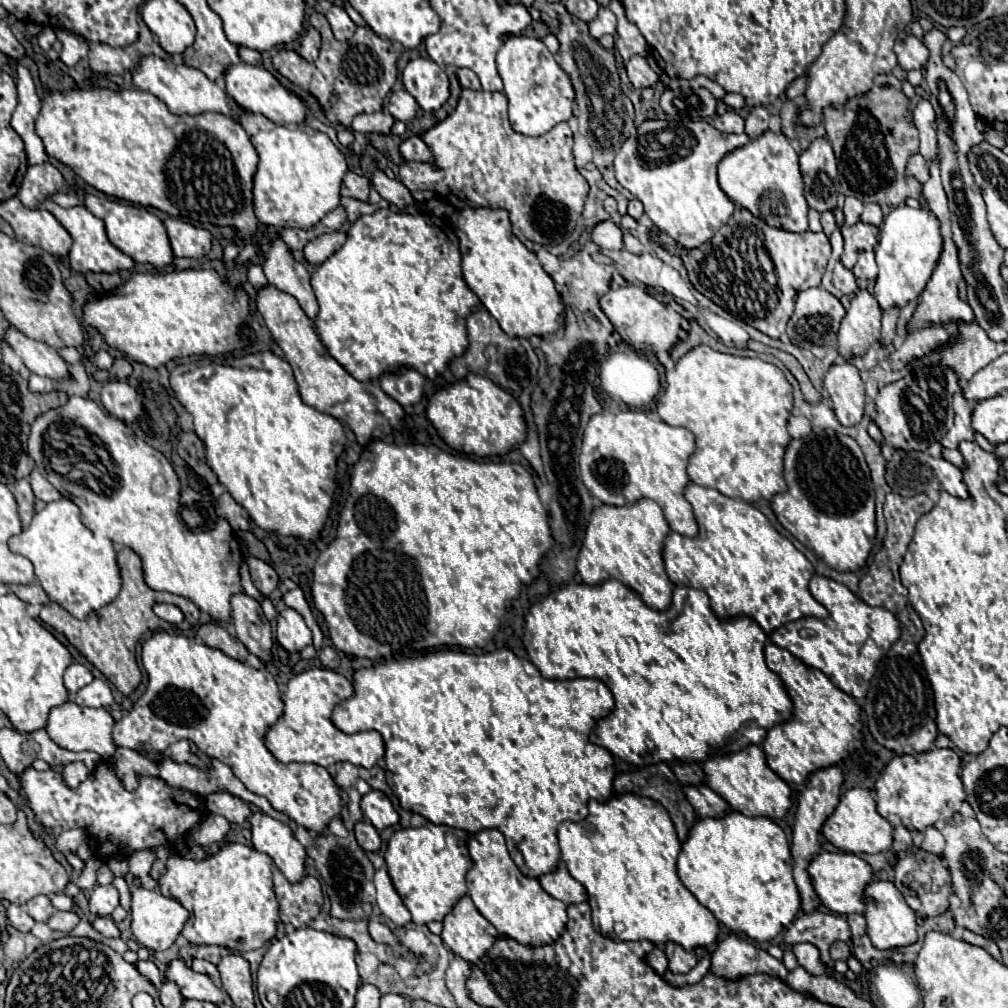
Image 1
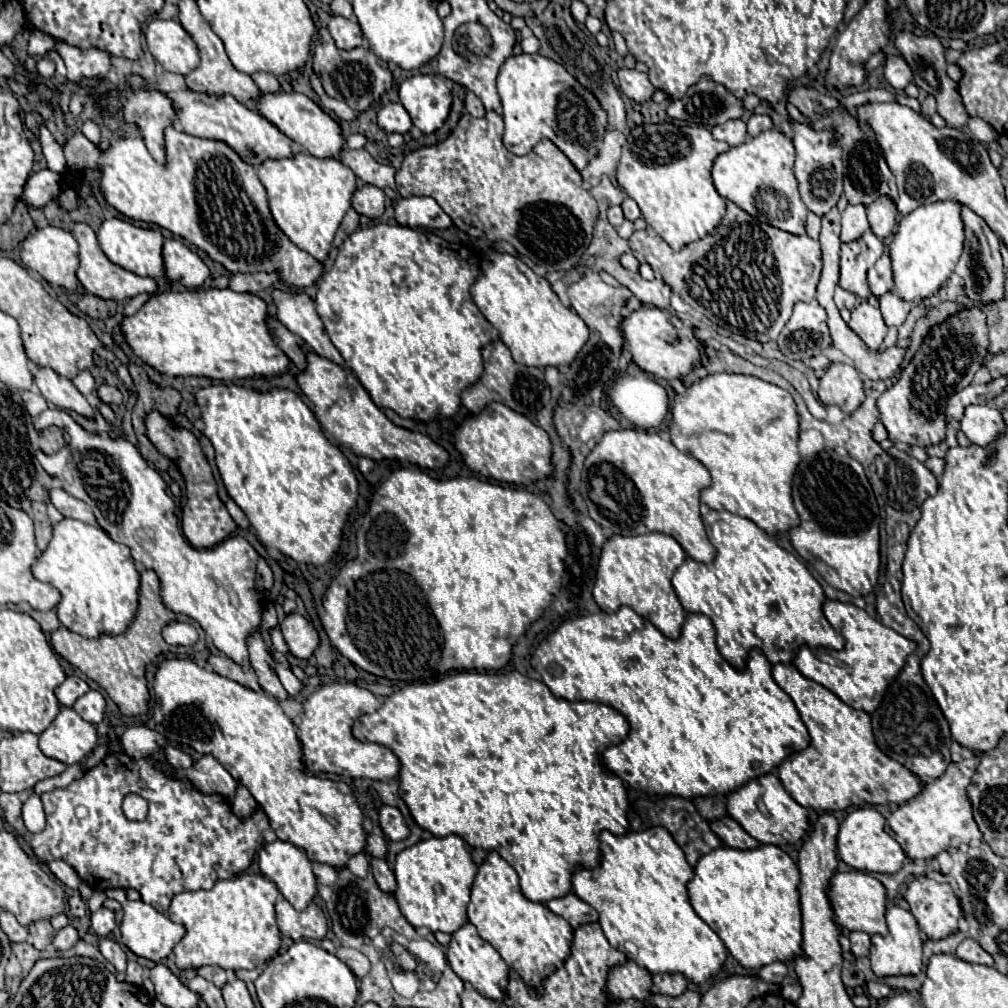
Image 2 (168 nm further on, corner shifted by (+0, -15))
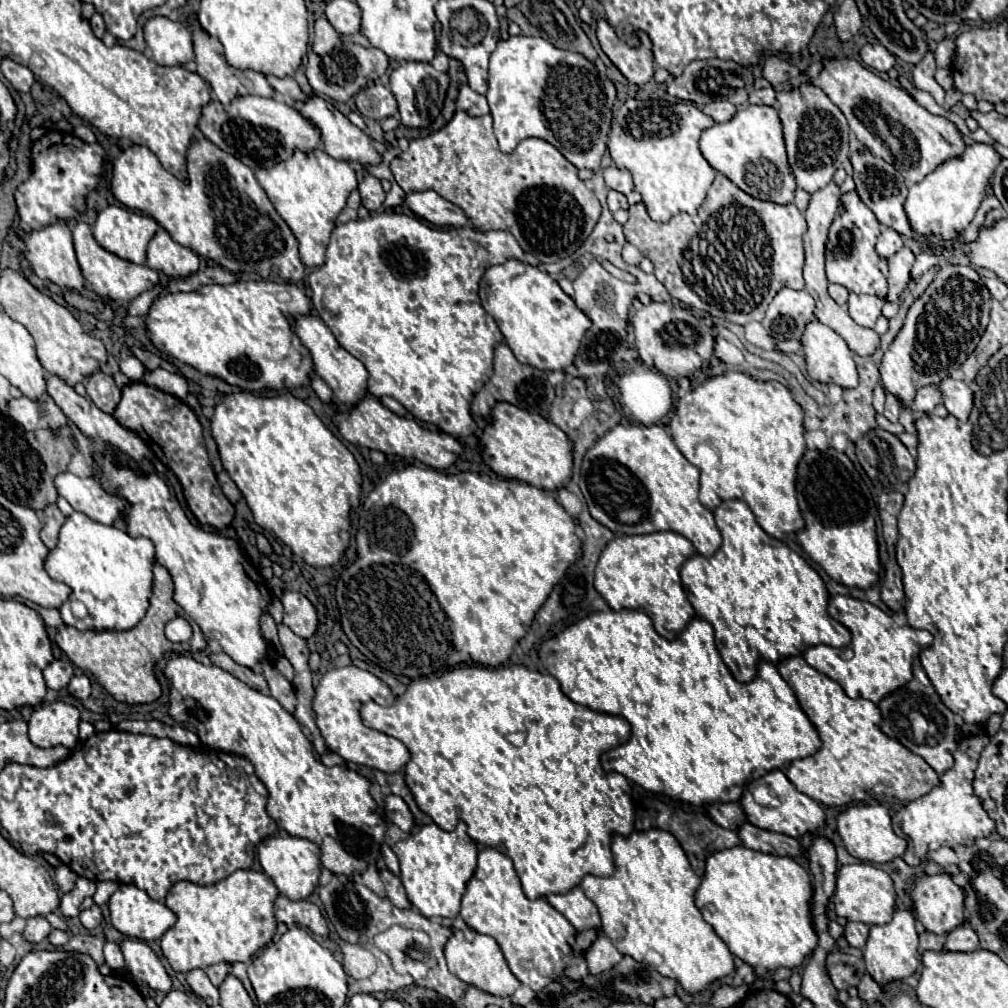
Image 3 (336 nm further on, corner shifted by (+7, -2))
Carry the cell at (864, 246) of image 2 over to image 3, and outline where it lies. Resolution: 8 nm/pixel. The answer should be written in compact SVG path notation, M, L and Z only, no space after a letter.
M855 191L843 197L845 213L837 215L827 241L827 279L839 283L853 293L869 293L883 299L887 295L887 261L875 255L875 243L879 237L879 221L873 211L859 199Z

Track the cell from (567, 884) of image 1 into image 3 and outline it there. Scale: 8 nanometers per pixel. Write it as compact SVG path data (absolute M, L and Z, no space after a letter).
M575 887L567 893L559 893L559 895L549 895L547 901L567 917L567 921L577 929L589 929L589 927L599 927L599 913L595 903L583 893L581 887Z

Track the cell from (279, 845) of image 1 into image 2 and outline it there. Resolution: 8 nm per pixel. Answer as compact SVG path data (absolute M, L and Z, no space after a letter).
M276 840L276 842L268 842L260 848L258 852L258 864L260 864L260 870L262 874L274 882L278 886L278 890L282 892L282 896L296 908L296 910L304 910L312 898L316 896L316 876L312 872L312 862L308 860L306 852L302 848L296 848L294 844L290 842L282 842L282 840Z

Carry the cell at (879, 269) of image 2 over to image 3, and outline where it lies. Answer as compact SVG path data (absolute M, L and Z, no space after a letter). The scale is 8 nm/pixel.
M883 229L883 233L879 235L879 241L875 245L877 255L887 261L891 255L895 255L901 249L903 249L903 241L901 241L899 233L897 231L891 231L891 229Z

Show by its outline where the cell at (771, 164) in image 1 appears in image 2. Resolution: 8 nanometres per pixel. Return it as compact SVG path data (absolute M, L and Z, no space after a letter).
M776 128L760 132L748 138L740 146L732 146L718 154L712 166L714 186L722 198L732 200L760 222L768 222L780 230L792 234L804 234L808 208L798 194L798 182L794 178L794 146L792 140Z

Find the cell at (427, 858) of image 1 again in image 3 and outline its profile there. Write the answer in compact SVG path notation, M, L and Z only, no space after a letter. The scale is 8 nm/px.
M435 823L411 833L409 839L393 845L399 859L401 883L405 887L411 907L423 917L457 917L465 885L477 867L477 843L467 835L467 825L457 823L453 831L443 831Z

